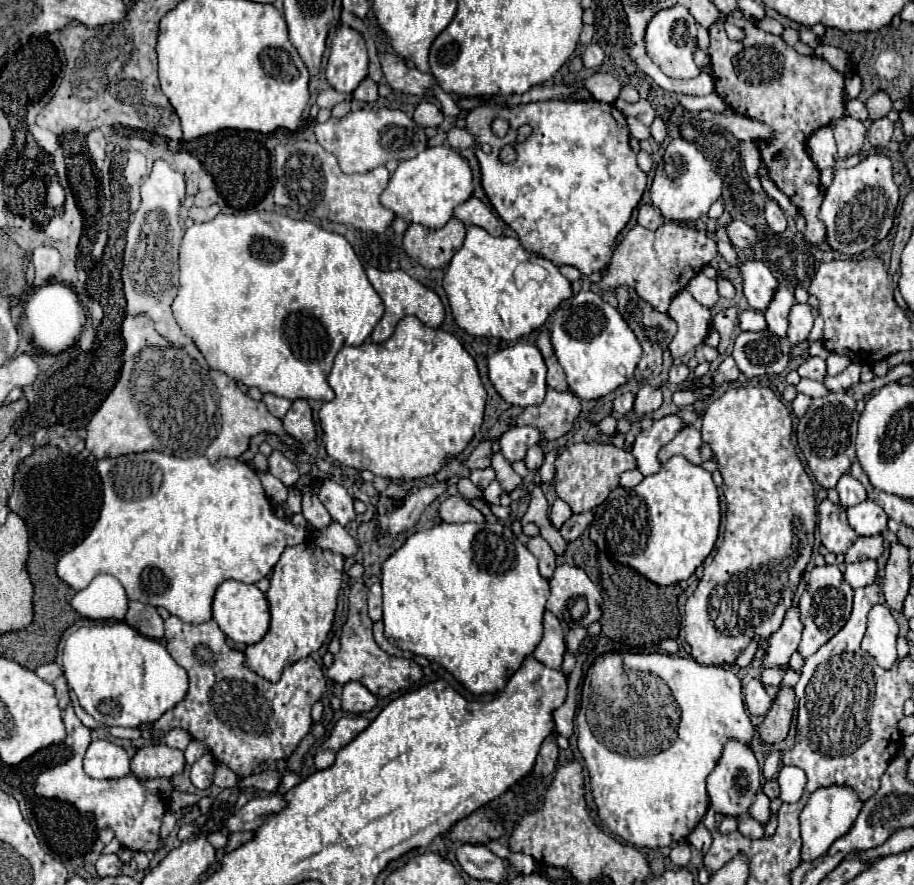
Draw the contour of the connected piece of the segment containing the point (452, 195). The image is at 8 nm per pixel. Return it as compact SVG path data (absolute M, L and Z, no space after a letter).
M440 145L428 147L416 157L400 161L398 169L390 175L390 183L380 195L380 203L408 223L442 229L452 219L454 207L472 195L472 189L472 171L464 157L448 145Z

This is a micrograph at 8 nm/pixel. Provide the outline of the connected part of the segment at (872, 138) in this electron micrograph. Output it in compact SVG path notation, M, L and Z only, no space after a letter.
M888 117L872 121L870 129L868 129L868 141L870 141L870 145L876 147L876 149L886 147L890 143L890 139L892 139L892 131L894 131L894 123Z

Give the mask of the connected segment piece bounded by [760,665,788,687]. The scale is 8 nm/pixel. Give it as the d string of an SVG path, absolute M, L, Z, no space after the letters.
M786 665L784 669L768 669L768 671L764 671L764 673L762 673L760 681L762 681L762 685L764 685L764 687L772 687L772 685L776 685L776 687L778 687L786 671L788 671L788 665Z

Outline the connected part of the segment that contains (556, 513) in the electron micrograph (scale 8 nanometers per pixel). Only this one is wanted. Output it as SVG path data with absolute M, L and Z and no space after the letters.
M556 499L554 505L552 505L552 509L550 509L550 521L552 521L552 525L556 529L560 529L570 517L572 517L570 507L566 503L562 503L562 499Z

